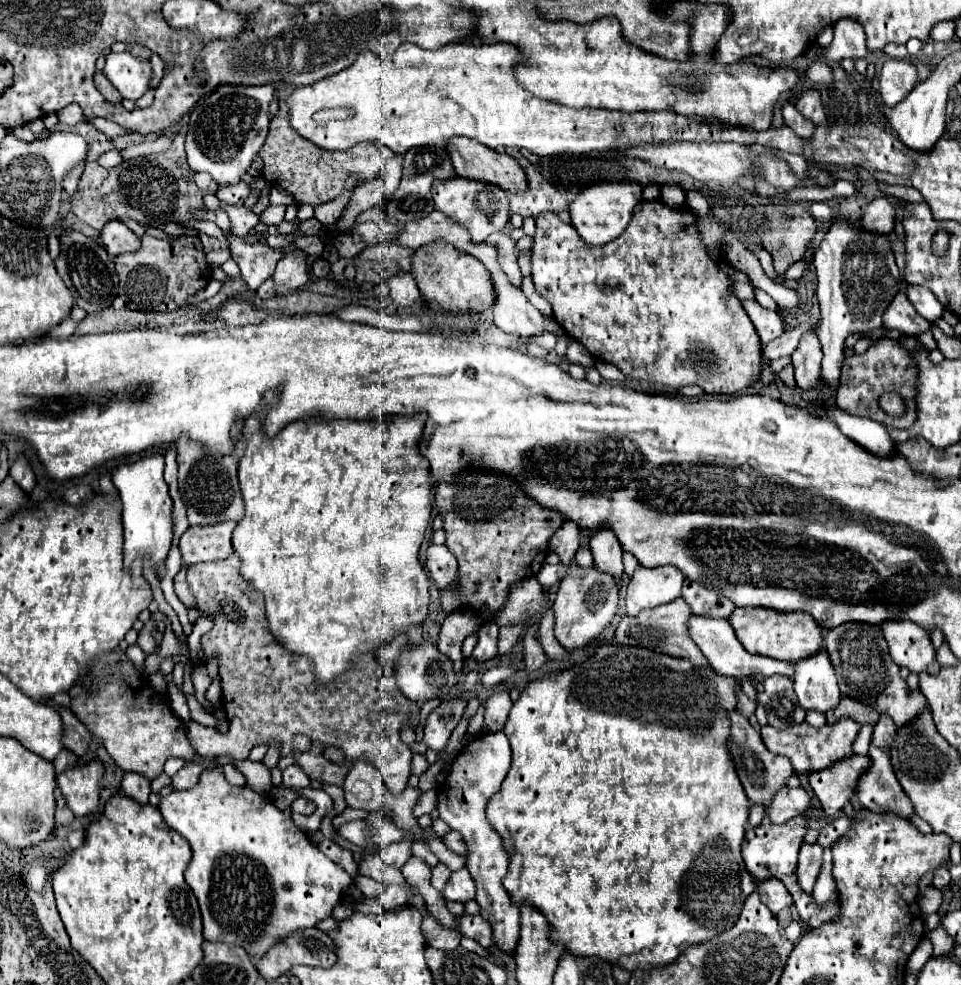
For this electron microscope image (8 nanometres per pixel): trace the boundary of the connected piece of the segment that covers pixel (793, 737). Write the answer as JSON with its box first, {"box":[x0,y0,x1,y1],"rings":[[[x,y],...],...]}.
{"box":[760,719,858,773],"rings":[[[844,719],[842,723],[838,723],[838,727],[830,727],[824,725],[820,729],[810,727],[808,723],[800,723],[800,725],[792,725],[784,731],[774,729],[770,725],[760,727],[760,735],[764,745],[778,755],[786,755],[792,761],[792,767],[796,773],[812,773],[812,771],[820,771],[824,767],[830,767],[832,763],[836,763],[842,757],[850,757],[852,755],[852,743],[856,739],[858,727],[854,727],[854,723],[850,723],[850,719]]]}

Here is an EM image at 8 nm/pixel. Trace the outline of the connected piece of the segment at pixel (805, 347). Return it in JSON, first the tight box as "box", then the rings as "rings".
{"box":[792,335,822,391],"rings":[[[804,335],[796,351],[792,353],[794,375],[796,375],[796,383],[800,389],[804,391],[812,389],[812,385],[820,381],[820,361],[822,361],[822,349],[818,343],[818,337]]]}

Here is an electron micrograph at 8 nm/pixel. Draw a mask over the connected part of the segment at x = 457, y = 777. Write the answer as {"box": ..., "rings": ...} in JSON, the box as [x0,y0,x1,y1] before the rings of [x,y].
{"box":[438,731,520,955],"rings":[[[504,731],[482,733],[478,739],[474,739],[468,745],[466,751],[462,751],[454,759],[446,781],[438,789],[440,819],[446,821],[450,829],[460,831],[466,841],[464,863],[476,883],[474,899],[480,905],[480,915],[492,927],[494,945],[506,955],[514,955],[514,949],[518,943],[520,911],[518,911],[518,905],[510,901],[508,891],[502,887],[502,877],[506,875],[506,869],[508,869],[508,855],[502,849],[502,839],[498,837],[498,833],[490,827],[486,819],[484,801],[490,801],[490,797],[500,791],[500,785],[510,769],[510,763],[512,763],[512,749],[510,749],[506,733]]]}

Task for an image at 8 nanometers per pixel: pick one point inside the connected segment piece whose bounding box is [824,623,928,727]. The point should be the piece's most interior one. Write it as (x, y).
(858, 651)

